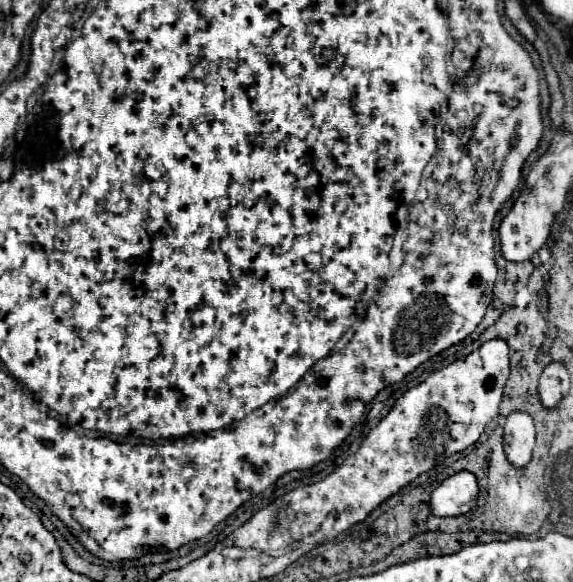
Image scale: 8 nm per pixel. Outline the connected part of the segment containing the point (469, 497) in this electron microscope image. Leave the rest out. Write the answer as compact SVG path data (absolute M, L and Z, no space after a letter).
M467 470L455 472L431 492L431 510L437 516L461 516L475 506L477 494L475 474Z

